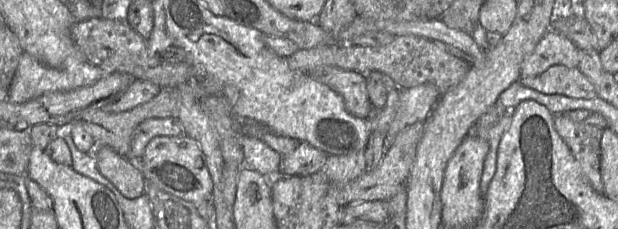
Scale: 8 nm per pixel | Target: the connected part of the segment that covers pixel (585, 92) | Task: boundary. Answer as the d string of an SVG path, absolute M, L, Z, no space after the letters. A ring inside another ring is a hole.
M555 65L536 77L520 78L518 82L548 95L564 95L577 99L597 97L594 85L579 68Z

